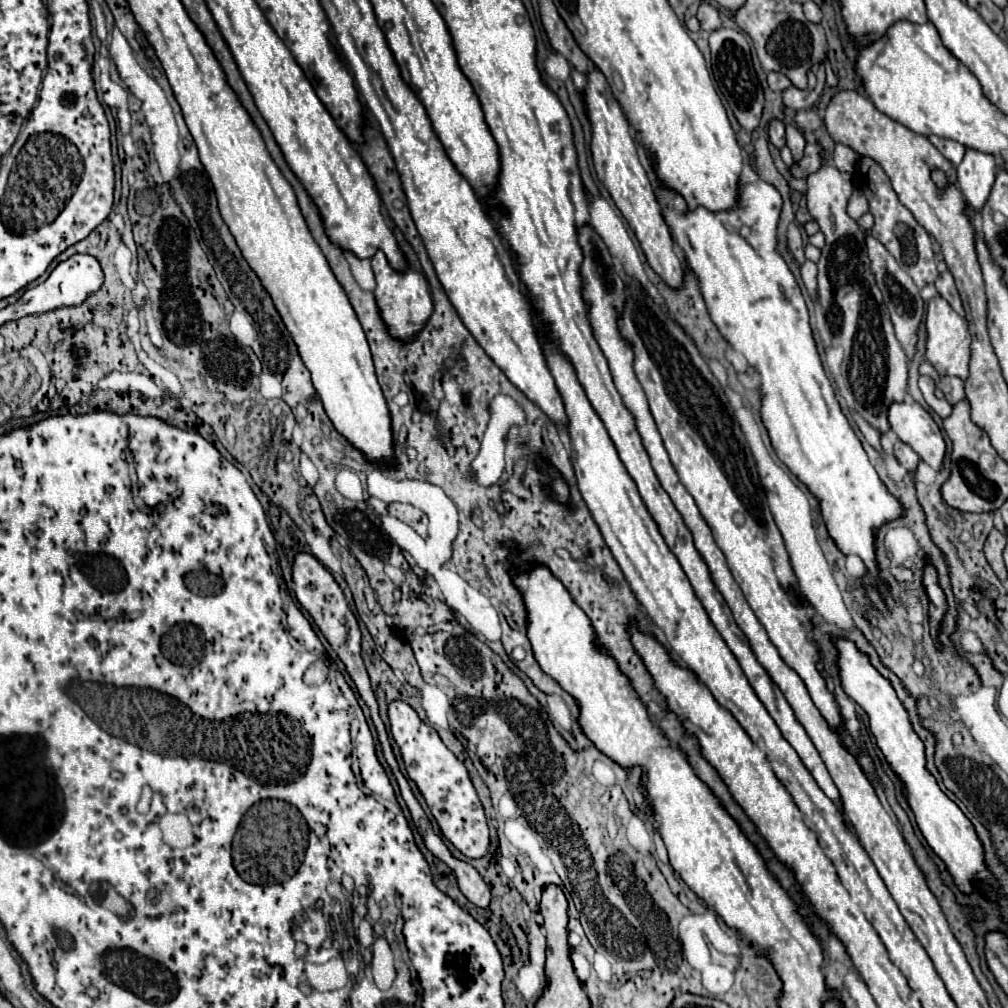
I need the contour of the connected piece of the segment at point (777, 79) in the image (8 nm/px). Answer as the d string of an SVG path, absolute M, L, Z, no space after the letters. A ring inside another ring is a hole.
M771 72L771 74L767 76L767 82L769 82L769 88L775 90L775 92L783 92L785 88L791 86L789 78L783 76L783 74L777 74L777 72Z

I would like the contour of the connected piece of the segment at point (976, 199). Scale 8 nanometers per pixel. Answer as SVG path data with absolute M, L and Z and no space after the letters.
M973 148L965 150L963 162L957 166L957 184L971 208L975 210L983 208L993 188L995 170L997 170L995 156L977 152Z

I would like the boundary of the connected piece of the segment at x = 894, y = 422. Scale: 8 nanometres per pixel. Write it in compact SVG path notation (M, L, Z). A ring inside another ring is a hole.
M905 400L901 404L895 402L889 408L889 424L891 430L905 444L909 444L923 462L927 462L937 472L943 468L947 446L941 428L925 408L913 400Z

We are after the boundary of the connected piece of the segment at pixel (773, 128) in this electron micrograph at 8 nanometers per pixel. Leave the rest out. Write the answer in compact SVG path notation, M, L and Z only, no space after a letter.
M773 118L769 122L769 138L771 138L773 146L777 146L777 148L785 146L785 124L781 120Z

